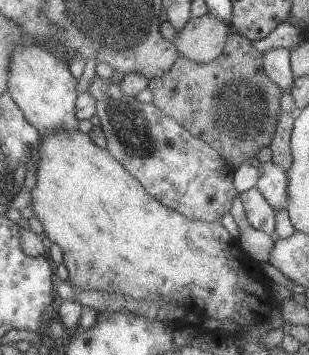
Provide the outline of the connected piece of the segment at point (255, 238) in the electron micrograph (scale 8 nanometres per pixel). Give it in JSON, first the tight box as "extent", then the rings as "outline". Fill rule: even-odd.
{"extent":[229,194,273,264],"outline":[[[238,194],[233,198],[229,214],[237,225],[240,248],[257,264],[264,264],[269,259],[273,242],[270,236],[252,228],[246,220]]]}

